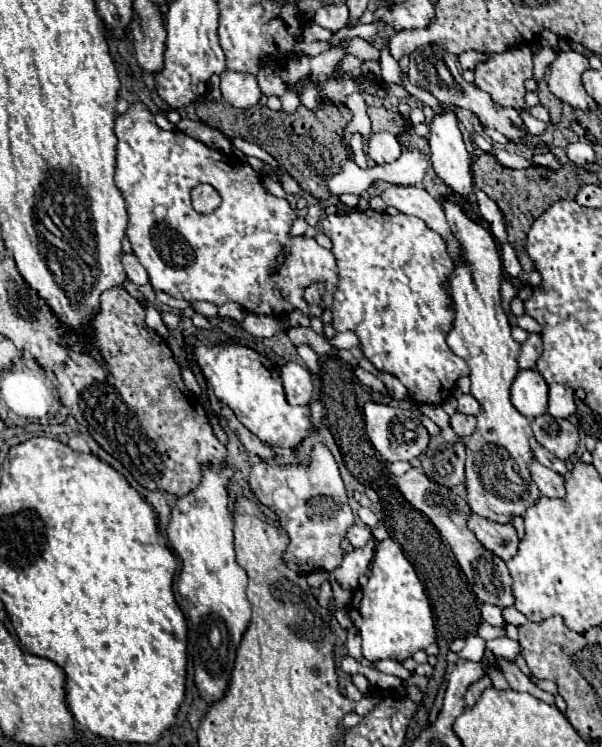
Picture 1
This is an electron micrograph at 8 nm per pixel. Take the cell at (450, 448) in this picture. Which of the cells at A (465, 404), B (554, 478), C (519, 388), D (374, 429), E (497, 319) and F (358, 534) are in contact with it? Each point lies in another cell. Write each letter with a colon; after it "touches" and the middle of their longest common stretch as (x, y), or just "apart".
A: apart
B: apart
C: apart
D: touches (425, 448)
E: touches (464, 462)
F: apart

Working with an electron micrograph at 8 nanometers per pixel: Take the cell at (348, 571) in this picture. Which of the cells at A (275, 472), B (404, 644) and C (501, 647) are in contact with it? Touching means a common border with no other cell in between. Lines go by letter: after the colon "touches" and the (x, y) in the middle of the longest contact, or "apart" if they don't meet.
A: touches (340, 563)
B: touches (372, 557)
C: apart

